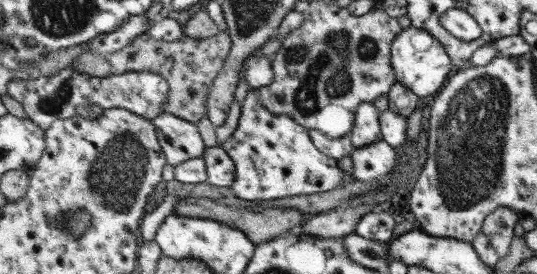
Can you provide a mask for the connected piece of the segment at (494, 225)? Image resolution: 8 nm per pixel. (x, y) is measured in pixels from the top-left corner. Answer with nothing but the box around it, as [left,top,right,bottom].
[483,207,520,257]

